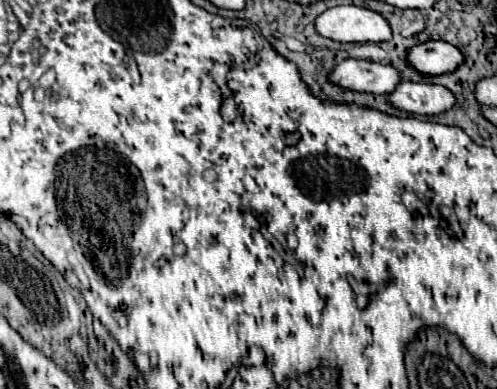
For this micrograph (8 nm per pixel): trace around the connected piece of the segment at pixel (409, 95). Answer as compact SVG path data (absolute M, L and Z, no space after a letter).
M402 82L388 98L398 110L410 114L426 114L426 116L446 112L456 102L452 90L424 82Z

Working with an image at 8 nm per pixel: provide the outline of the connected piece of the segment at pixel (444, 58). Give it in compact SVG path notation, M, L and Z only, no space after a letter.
M428 40L408 50L408 62L422 74L436 76L454 72L460 64L464 64L464 54L442 40Z

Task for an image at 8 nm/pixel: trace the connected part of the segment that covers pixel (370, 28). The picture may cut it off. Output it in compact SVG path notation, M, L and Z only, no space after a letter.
M360 6L328 8L316 18L316 30L338 42L384 42L392 38L388 20Z

